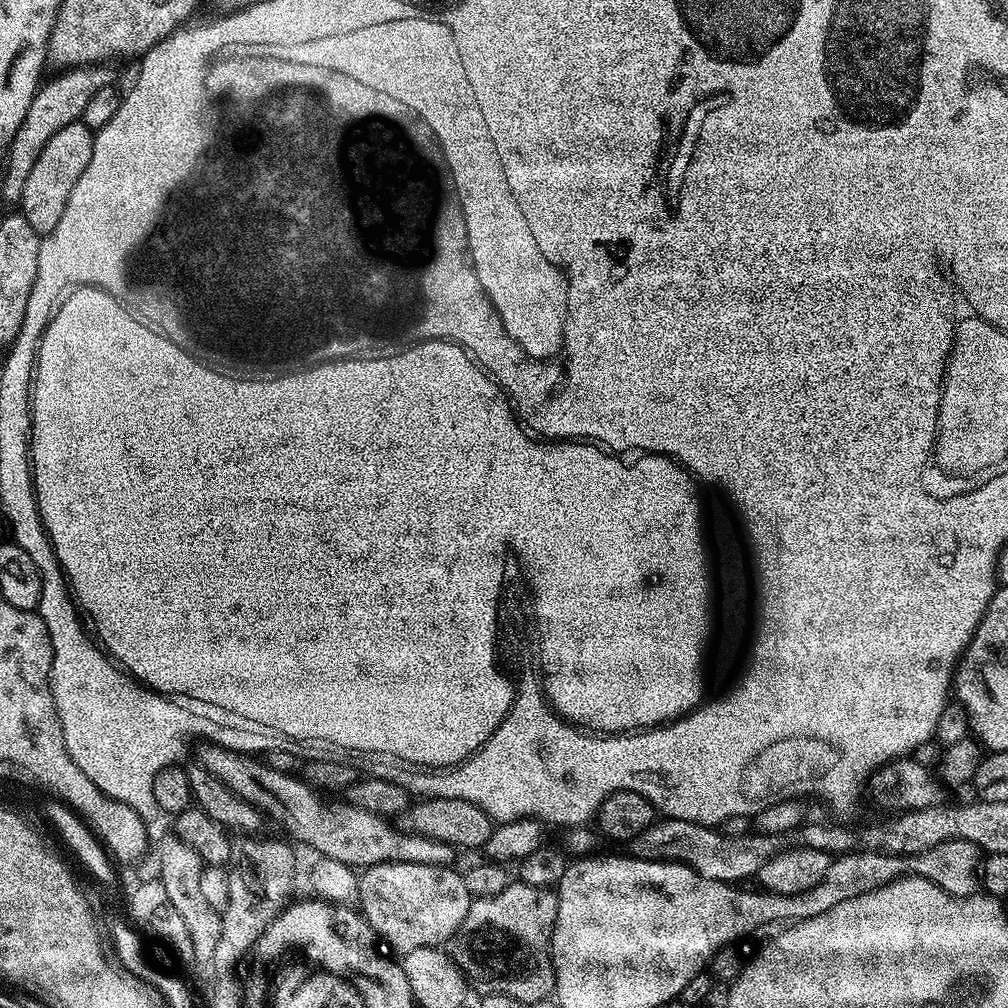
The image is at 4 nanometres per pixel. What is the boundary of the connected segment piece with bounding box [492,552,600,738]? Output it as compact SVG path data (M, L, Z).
M504 552L502 583L500 588L496 588L492 656L496 676L508 684L508 700L512 707L516 705L514 700L520 700L528 688L536 688L537 698L563 728L571 728L576 731L576 736L589 738L594 738L594 734L600 732L594 730L594 726L572 720L572 716L568 716L568 708L560 708L560 704L552 700L552 688L548 688L548 664L544 664L544 616L540 616L540 592L536 592L536 584L532 584L532 576L528 576L528 564L520 560L520 552Z

